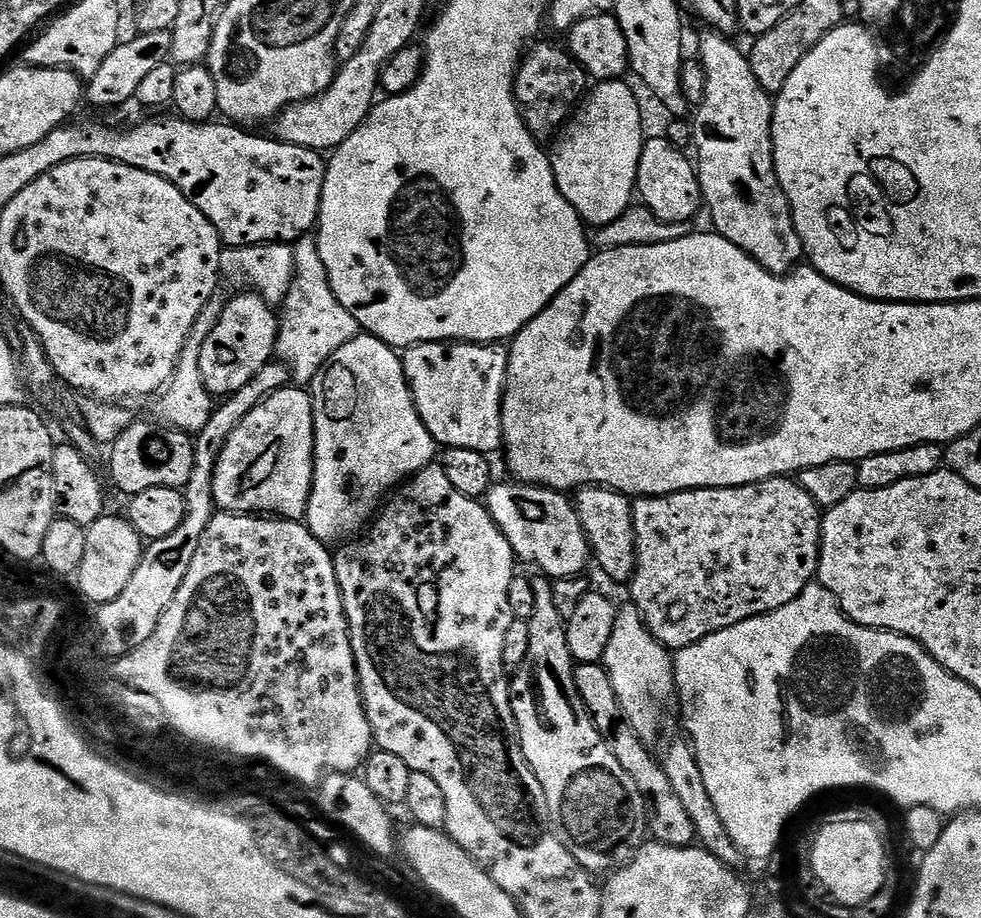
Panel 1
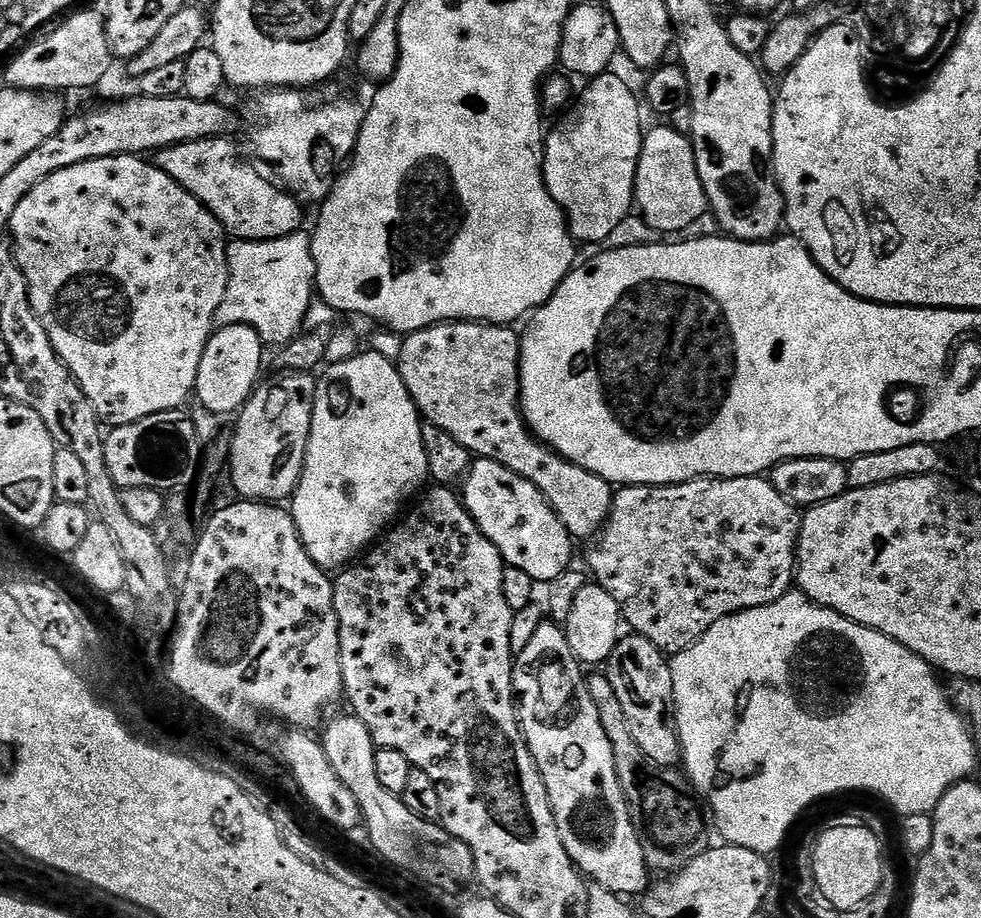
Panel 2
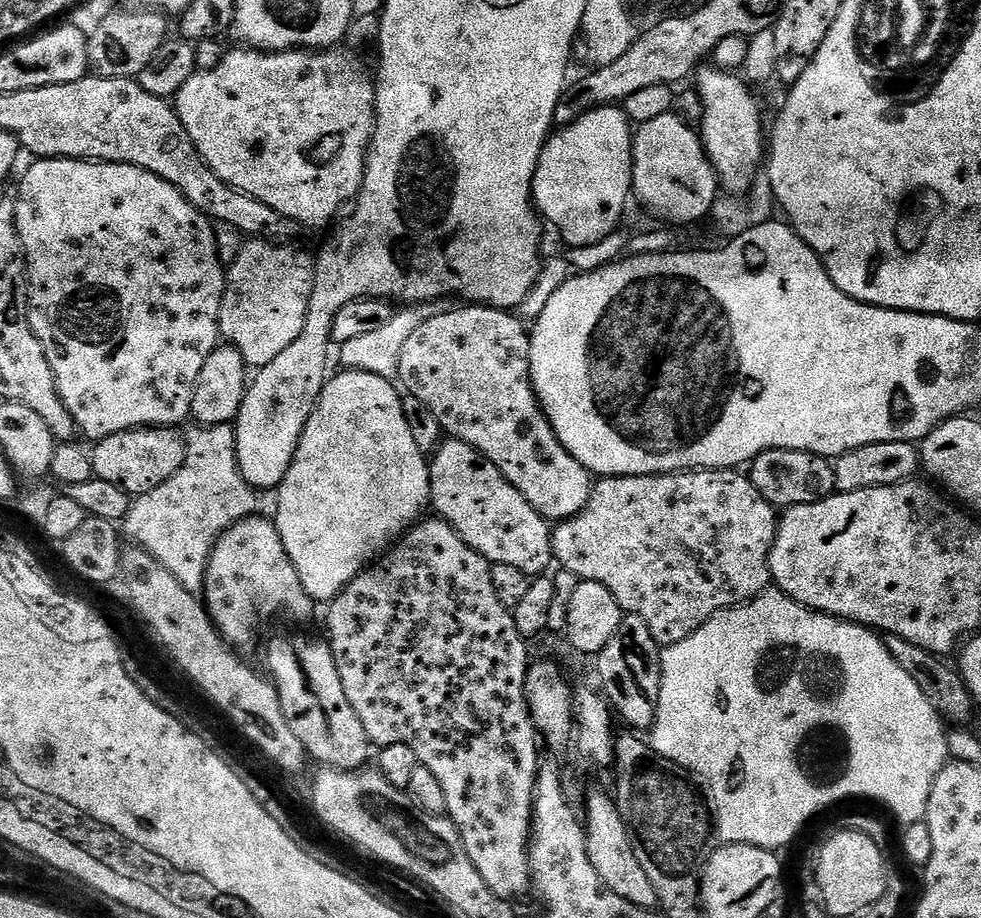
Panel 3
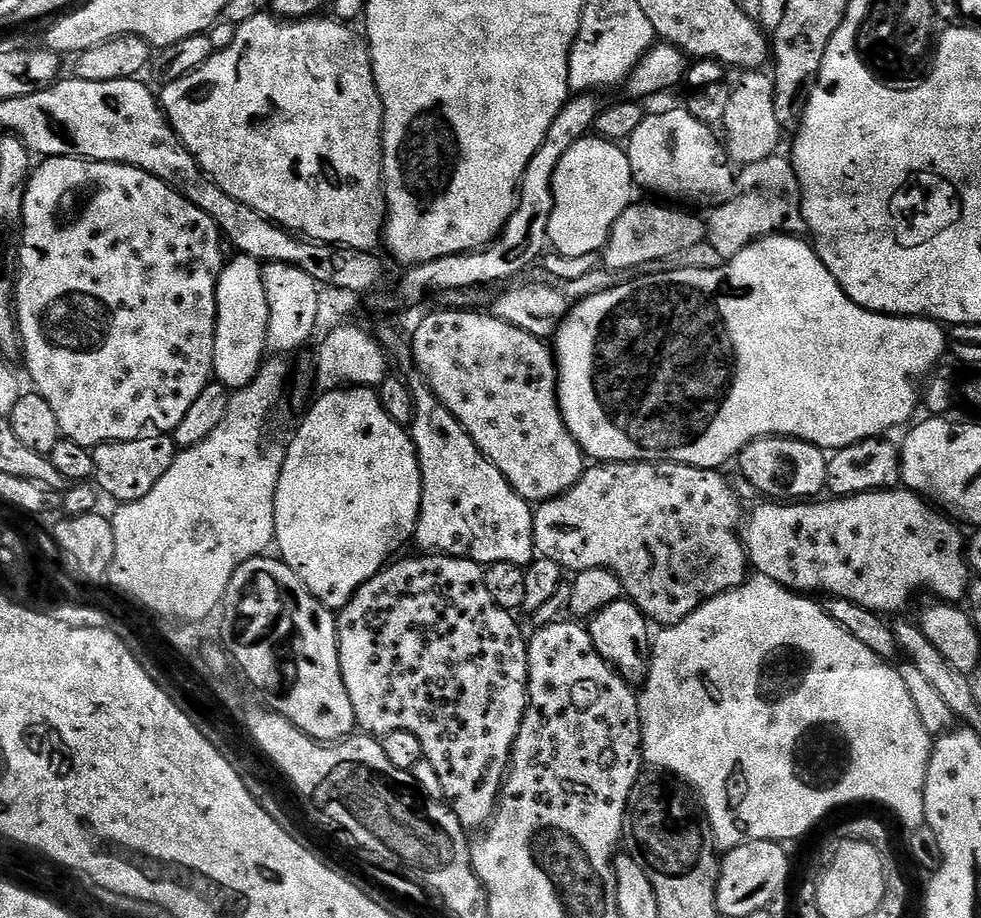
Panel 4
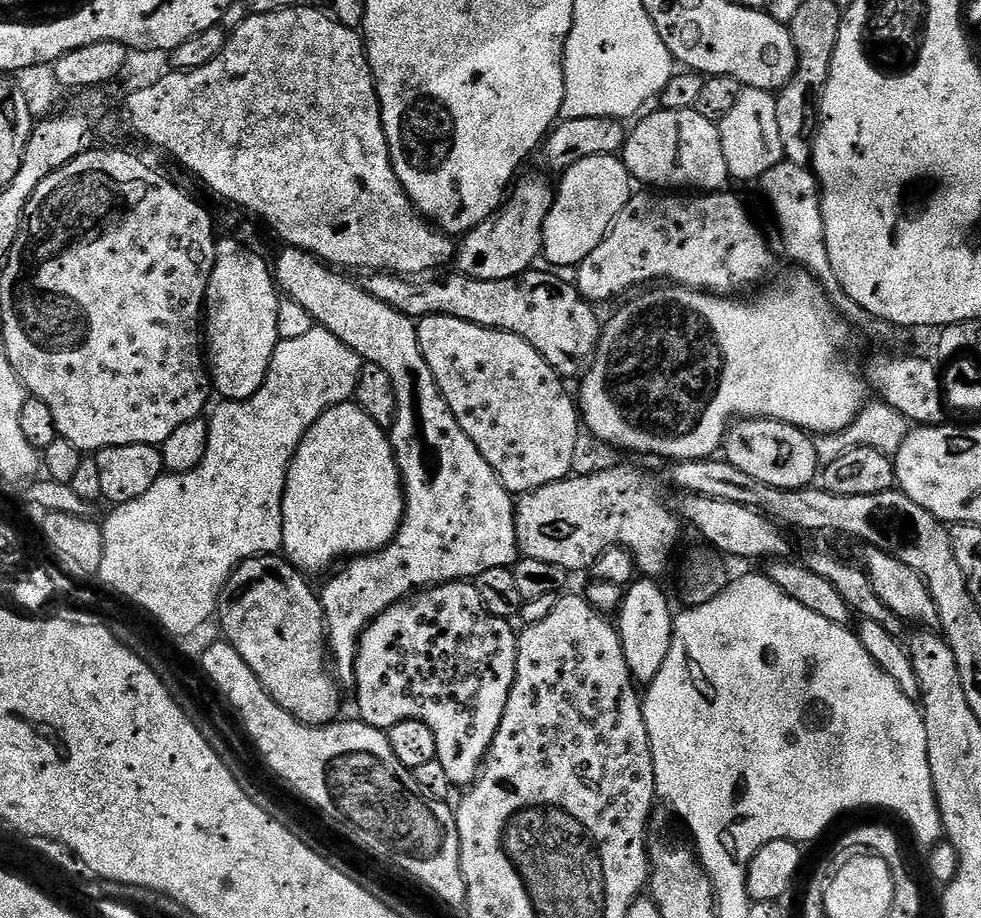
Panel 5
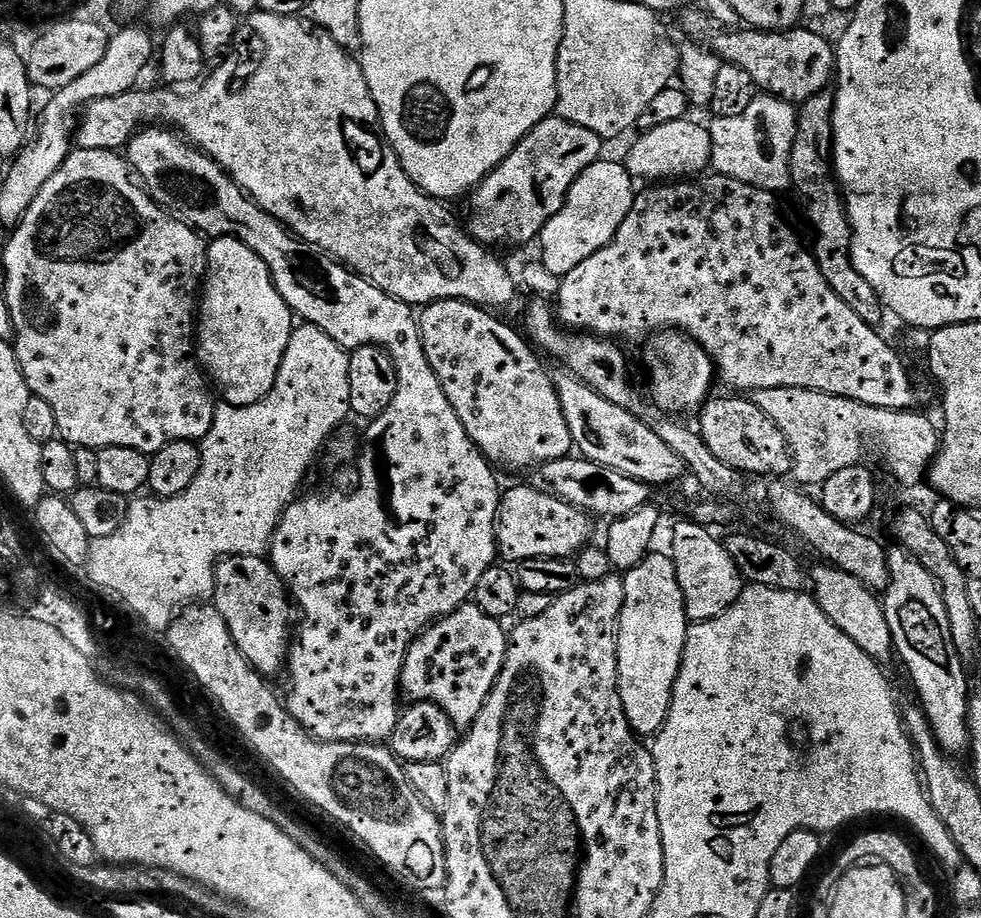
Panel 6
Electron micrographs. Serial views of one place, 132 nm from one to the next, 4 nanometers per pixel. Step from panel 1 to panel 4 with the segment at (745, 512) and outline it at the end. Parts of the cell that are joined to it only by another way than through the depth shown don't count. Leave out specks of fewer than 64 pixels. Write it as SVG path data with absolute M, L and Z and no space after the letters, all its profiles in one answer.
M607 462L597 463L595 466L589 467L585 471L584 475L580 477L580 481L577 482L568 492L562 493L558 498L553 500L543 501L535 509L534 515L532 517L532 529L534 530L534 542L536 543L537 553L543 559L549 560L550 562L558 562L558 566L562 566L569 573L575 574L581 572L582 570L594 570L595 568L605 568L614 573L618 578L618 582L622 582L624 587L624 596L631 600L632 603L638 606L638 610L642 613L648 621L656 626L667 626L669 624L677 624L682 622L690 614L694 614L694 610L698 610L704 603L708 600L713 600L718 594L726 594L730 590L734 590L738 586L742 586L745 580L748 579L750 575L750 561L748 558L748 553L744 550L744 542L742 539L742 512L740 516L740 507L742 507L742 501L739 496L736 495L736 491L732 489L731 483L728 478L724 478L724 472L720 470L713 470L710 468L695 468L689 464L665 464L663 462L637 462L635 464L610 464Z

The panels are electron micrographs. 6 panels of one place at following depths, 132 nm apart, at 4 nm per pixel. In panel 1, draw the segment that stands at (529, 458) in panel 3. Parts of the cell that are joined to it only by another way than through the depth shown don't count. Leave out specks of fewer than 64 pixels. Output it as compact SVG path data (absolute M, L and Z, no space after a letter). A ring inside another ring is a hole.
M450 340L439 344L413 344L403 349L404 376L412 391L414 406L428 433L444 448L478 450L485 454L504 448L504 431L500 415L504 405L504 387L508 381L509 349L503 343L467 344L465 340ZM589 486L575 493L576 513L588 538L591 559L616 584L627 585L636 572L636 535L632 525L633 501L622 492Z

